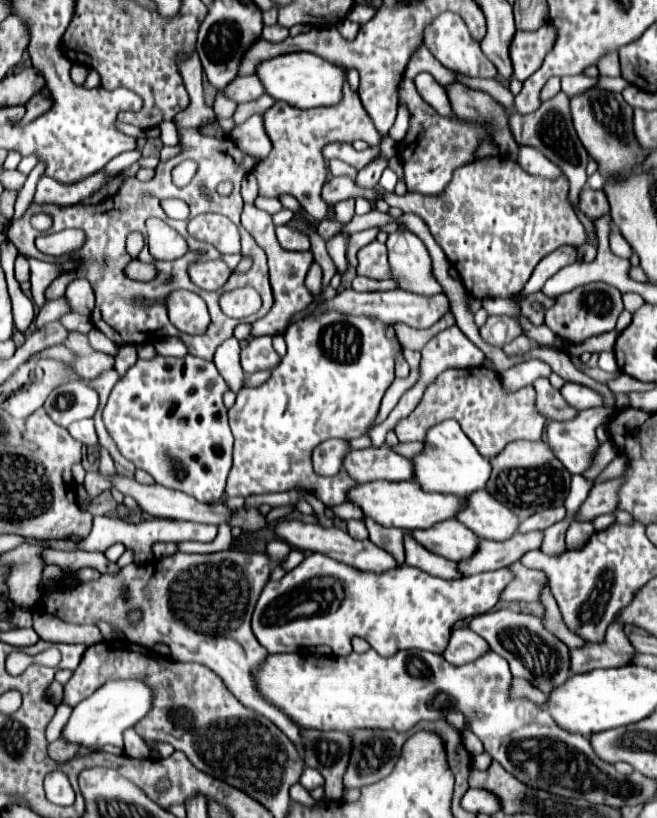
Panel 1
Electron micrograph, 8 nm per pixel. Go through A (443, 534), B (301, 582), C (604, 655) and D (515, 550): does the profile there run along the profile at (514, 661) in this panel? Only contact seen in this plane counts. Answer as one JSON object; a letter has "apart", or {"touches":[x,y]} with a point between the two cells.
{"A":"apart","B":{"touches":[484,612]},"C":{"touches":[569,662]},"D":"apart"}

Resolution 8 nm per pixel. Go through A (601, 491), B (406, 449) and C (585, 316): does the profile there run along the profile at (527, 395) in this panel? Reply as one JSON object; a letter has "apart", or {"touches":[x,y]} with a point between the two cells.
{"A":"apart","B":{"touches":[411,441]},"C":"apart"}

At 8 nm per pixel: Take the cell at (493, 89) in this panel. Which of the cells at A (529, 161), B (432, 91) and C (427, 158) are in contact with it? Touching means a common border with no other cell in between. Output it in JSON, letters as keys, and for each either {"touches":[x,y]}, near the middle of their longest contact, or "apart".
{"A":"apart","B":"apart","C":"apart"}

